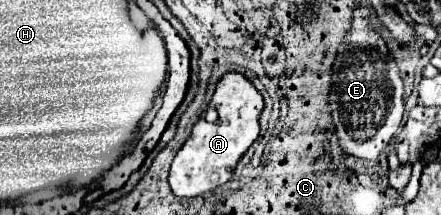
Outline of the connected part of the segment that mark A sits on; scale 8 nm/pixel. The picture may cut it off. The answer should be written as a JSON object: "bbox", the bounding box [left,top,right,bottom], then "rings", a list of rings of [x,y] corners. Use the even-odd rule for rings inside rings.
{"bbox":[168,72,264,198],"rings":[[[226,72],[216,84],[210,106],[218,110],[218,120],[216,122],[196,122],[190,138],[184,142],[184,146],[176,152],[172,160],[168,182],[170,182],[172,192],[178,198],[200,196],[228,182],[232,178],[232,172],[238,160],[254,144],[254,140],[260,134],[258,118],[264,108],[264,102],[262,102],[260,92],[254,88],[254,84],[244,74]]]}

